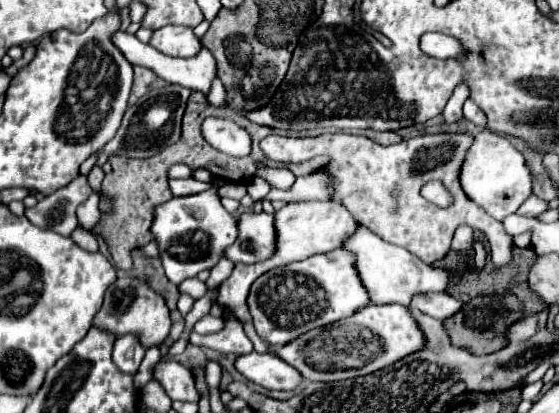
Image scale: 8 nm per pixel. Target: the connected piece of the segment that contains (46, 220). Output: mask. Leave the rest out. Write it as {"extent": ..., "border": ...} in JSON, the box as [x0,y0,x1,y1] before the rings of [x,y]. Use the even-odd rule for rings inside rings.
{"extent":[24,177,92,237],"border":[[[76,177],[70,185],[40,199],[36,207],[26,209],[24,215],[30,219],[32,225],[68,237],[78,227],[76,207],[84,203],[90,193],[92,189],[88,187],[86,177]]]}

